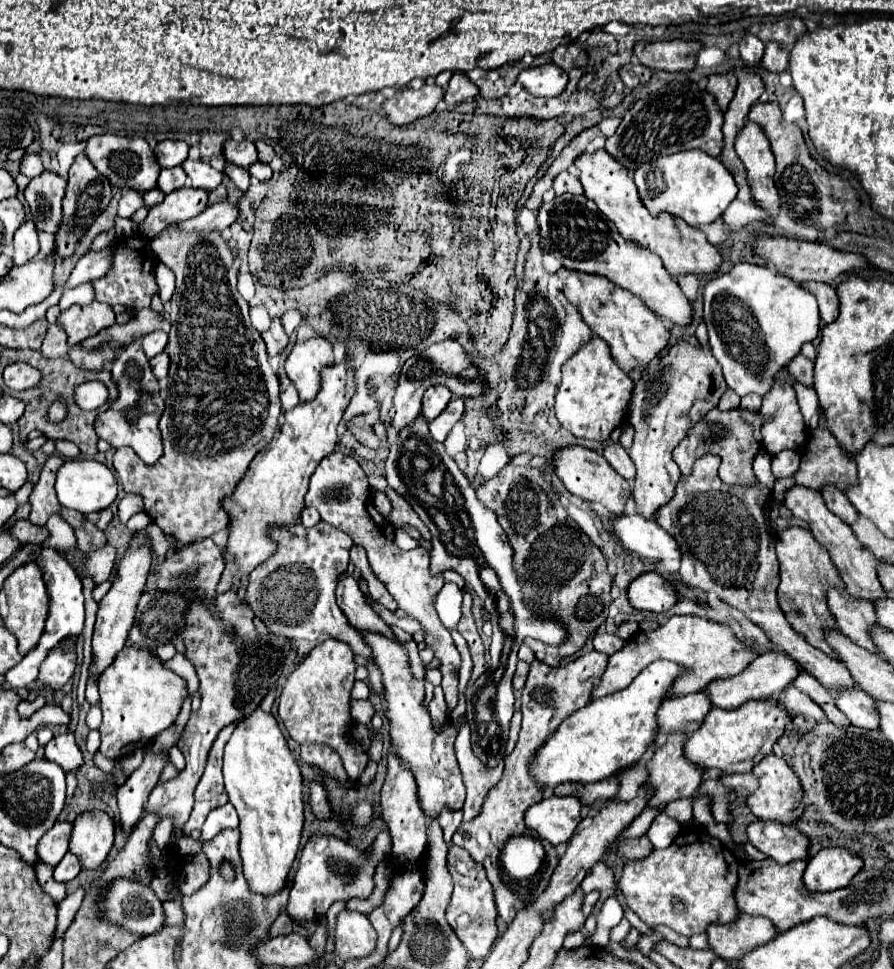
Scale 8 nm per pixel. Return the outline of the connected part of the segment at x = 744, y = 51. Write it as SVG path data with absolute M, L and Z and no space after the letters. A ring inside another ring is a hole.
M747 32L741 42L739 42L739 54L741 54L741 60L747 68L757 68L763 60L763 52L765 52L765 44L753 36L751 32Z

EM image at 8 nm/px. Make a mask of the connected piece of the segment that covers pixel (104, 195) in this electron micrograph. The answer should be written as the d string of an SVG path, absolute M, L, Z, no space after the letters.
M81 152L75 158L73 166L69 168L69 184L67 184L67 194L63 198L63 224L59 226L61 230L57 232L57 252L59 252L61 260L69 258L73 254L79 238L93 224L97 214L109 206L111 198L113 198L113 188L111 188L109 180L105 180L105 176L101 176L97 172L97 168L87 160L85 152Z

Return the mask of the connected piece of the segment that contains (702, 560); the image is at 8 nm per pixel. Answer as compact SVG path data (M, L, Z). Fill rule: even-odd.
M765 449L761 450L753 462L757 484L729 486L717 476L721 464L719 456L709 454L699 458L691 476L681 476L673 500L657 510L655 522L679 542L683 554L679 572L687 586L715 592L723 602L747 614L747 618L763 628L779 650L795 658L803 670L811 672L811 676L815 676L827 690L851 688L855 680L849 676L847 668L813 648L801 634L797 636L777 604L775 590L779 586L779 560L775 554L775 536L767 530L765 522L765 510L775 484L771 461L772 455Z

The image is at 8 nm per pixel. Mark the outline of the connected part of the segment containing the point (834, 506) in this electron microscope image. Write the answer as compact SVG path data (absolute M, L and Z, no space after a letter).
M835 486L823 490L823 500L825 500L827 508L829 508L835 516L839 516L841 520L845 520L849 526L853 526L853 524L857 522L857 518L859 518L857 510L851 506L851 502L847 500L847 496L845 496L843 492L839 492Z

